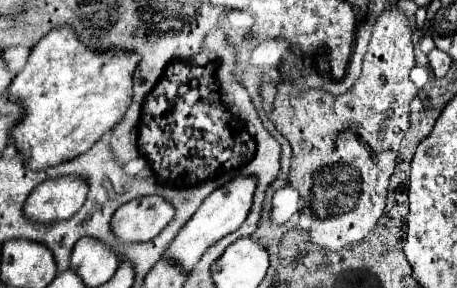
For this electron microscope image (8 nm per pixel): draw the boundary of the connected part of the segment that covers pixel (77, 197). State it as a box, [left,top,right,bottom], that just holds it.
[24,176,88,224]

